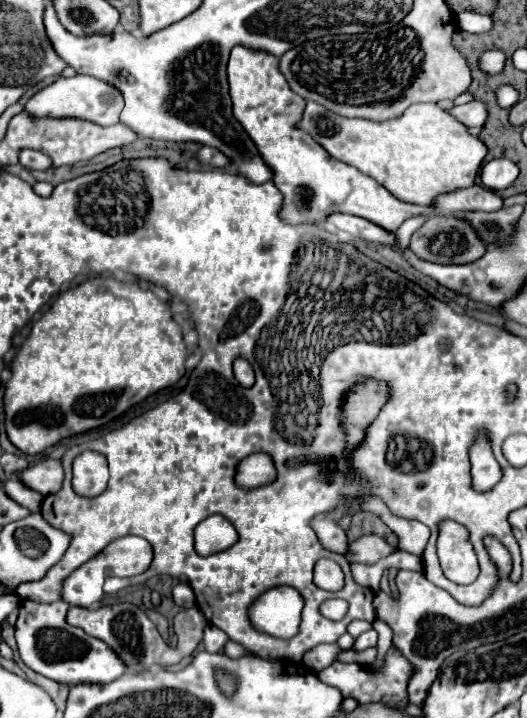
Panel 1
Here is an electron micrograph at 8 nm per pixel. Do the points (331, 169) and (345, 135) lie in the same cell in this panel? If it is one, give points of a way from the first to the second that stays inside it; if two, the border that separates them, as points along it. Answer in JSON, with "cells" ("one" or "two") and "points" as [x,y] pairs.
{"cells":"two","points":[[314,139],[317,144],[320,144],[328,152],[330,157],[343,161],[346,165],[351,165],[358,169],[358,171],[361,171]]}

